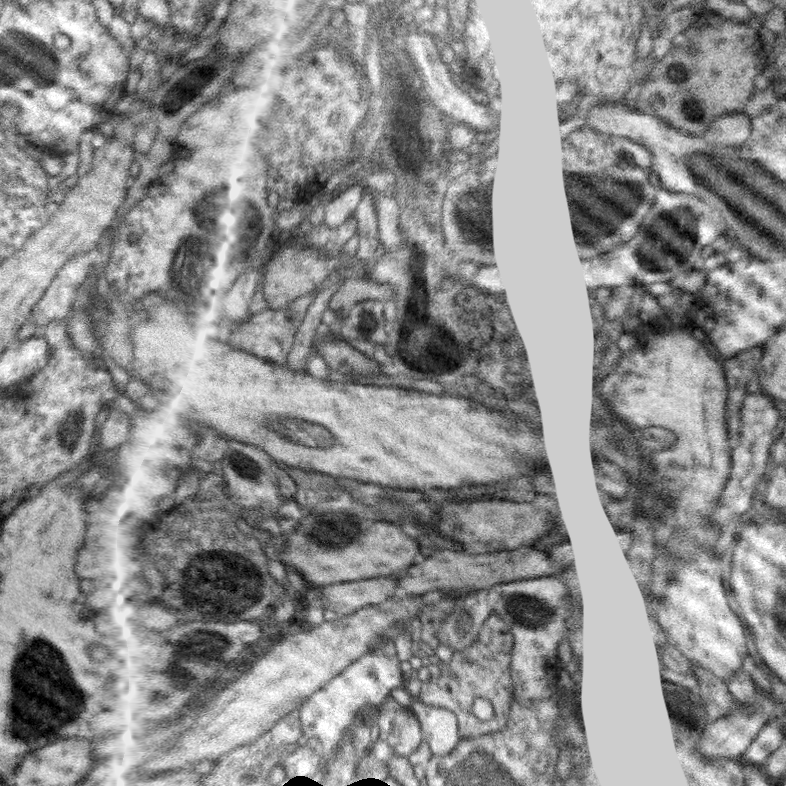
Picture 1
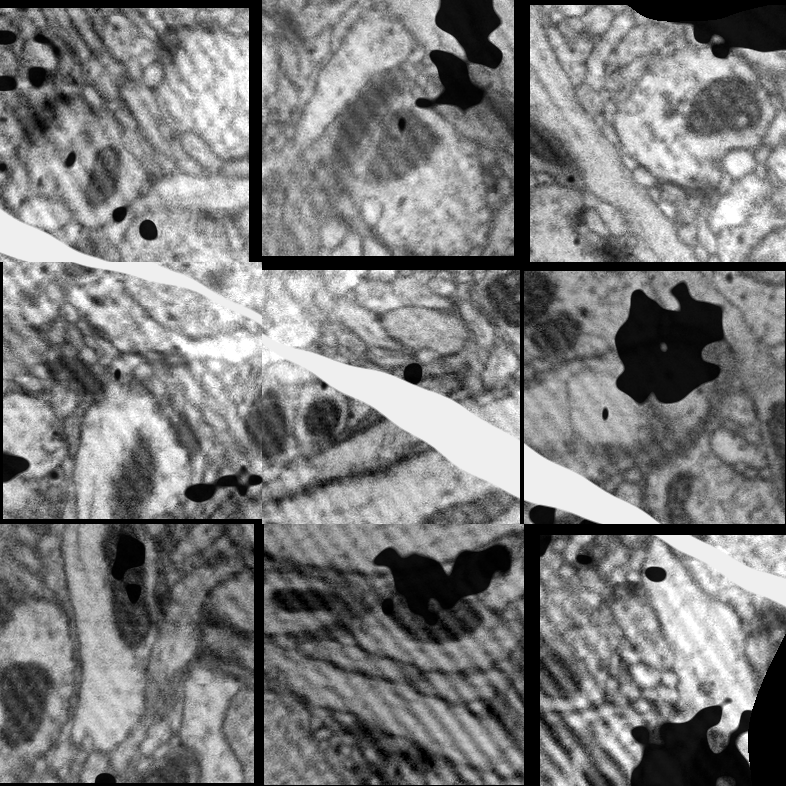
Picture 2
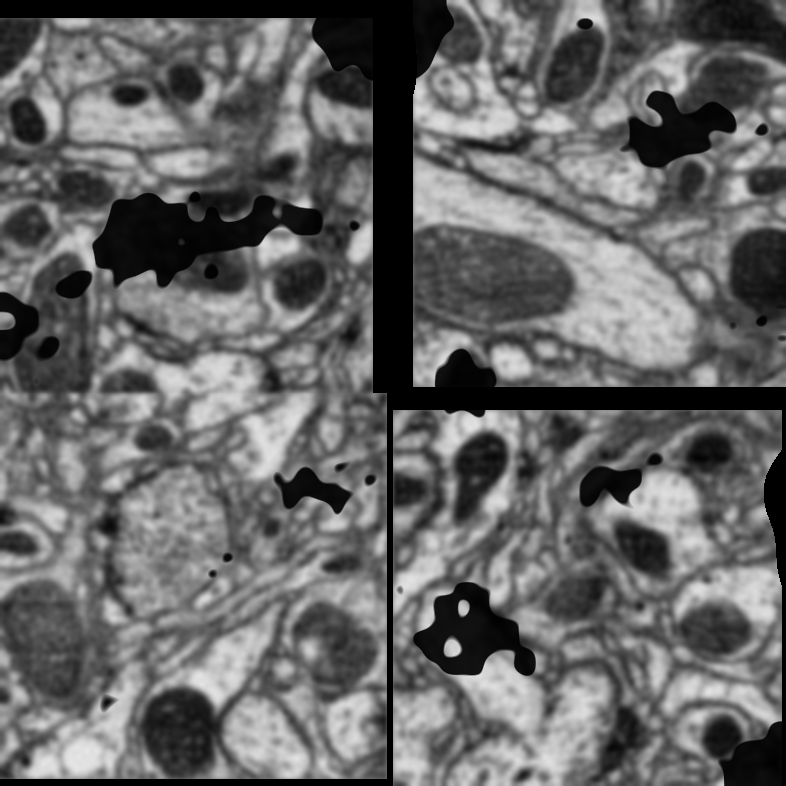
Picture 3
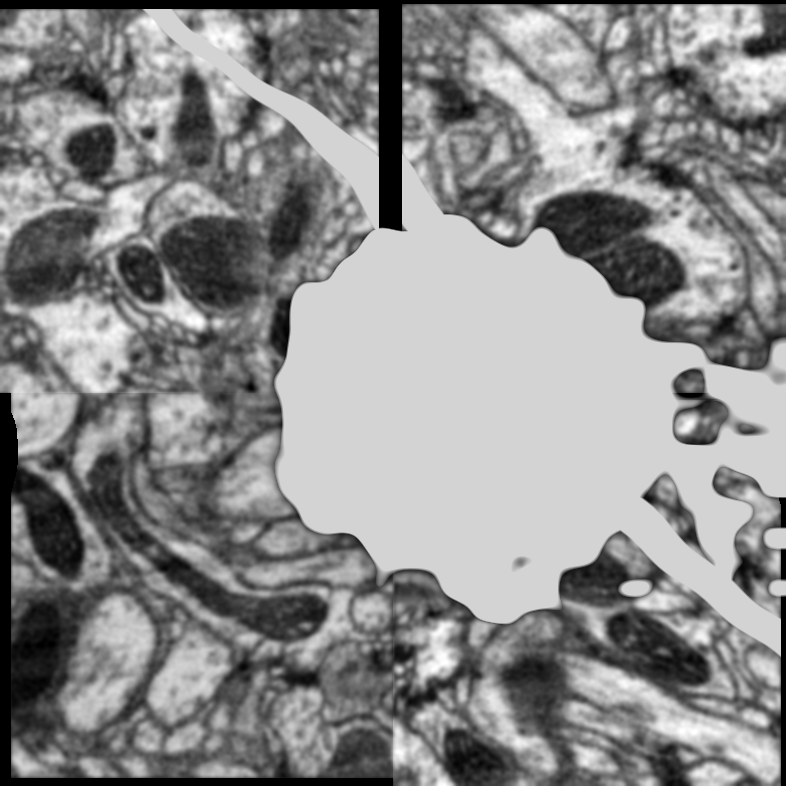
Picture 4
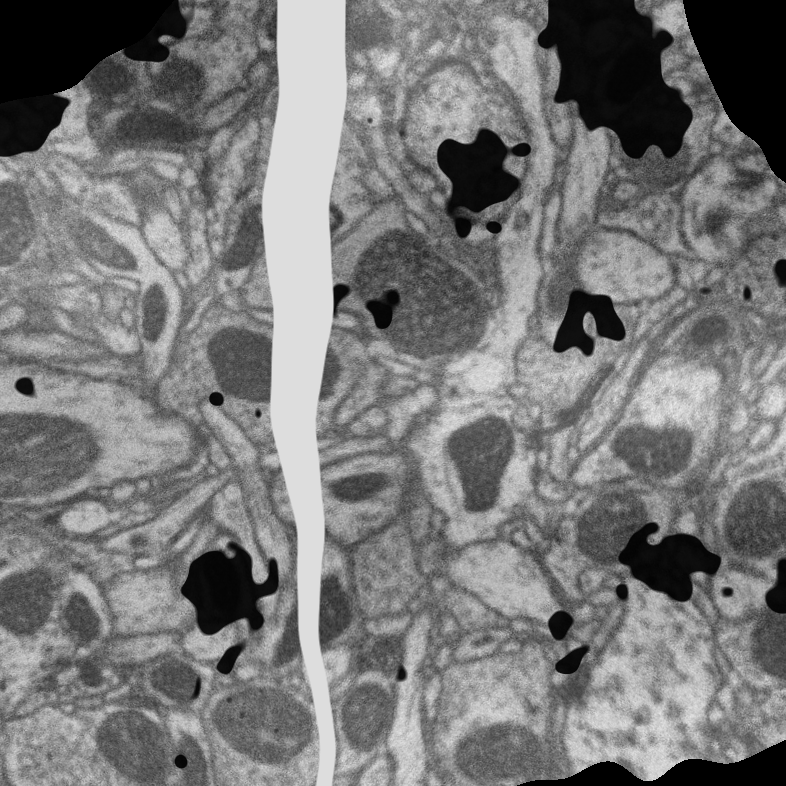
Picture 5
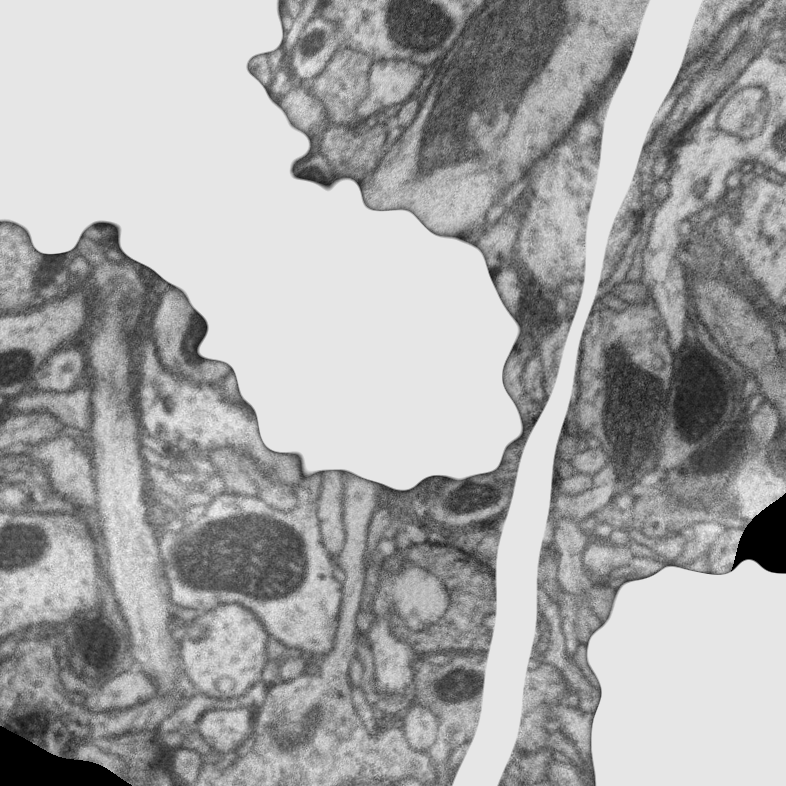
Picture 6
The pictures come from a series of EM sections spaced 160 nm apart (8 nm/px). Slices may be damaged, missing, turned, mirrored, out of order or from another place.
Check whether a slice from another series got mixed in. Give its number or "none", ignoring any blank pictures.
none

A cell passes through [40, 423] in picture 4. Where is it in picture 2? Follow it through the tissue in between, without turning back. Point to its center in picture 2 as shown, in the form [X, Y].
[22, 432]

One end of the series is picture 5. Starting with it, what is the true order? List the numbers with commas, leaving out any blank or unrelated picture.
5, 3, 6, 2, 1, 4

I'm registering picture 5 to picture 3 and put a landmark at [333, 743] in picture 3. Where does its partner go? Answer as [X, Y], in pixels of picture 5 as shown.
[698, 233]

